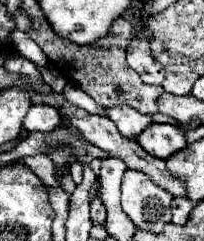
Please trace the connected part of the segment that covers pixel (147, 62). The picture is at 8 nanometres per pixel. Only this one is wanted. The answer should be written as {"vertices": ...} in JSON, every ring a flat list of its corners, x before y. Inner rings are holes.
{"vertices":[[139,32,133,34,133,40,127,46,127,64,141,76,145,84,159,84,163,66,149,56,149,45,144,40,139,42]]}

